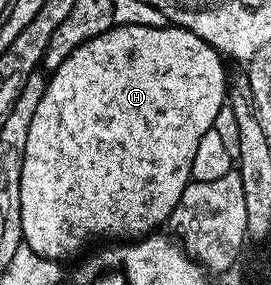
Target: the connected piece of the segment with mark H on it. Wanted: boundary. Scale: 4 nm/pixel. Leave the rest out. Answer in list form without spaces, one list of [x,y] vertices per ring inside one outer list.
[[[117,25],[104,34],[76,46],[68,58],[57,68],[46,81],[44,98],[32,114],[32,126],[28,126],[28,142],[24,146],[24,162],[20,170],[20,226],[25,247],[31,252],[40,254],[46,260],[63,262],[74,256],[89,240],[98,240],[103,236],[106,242],[134,242],[143,236],[149,236],[169,221],[180,194],[192,182],[192,157],[196,146],[204,134],[214,127],[216,114],[226,104],[226,81],[228,68],[225,68],[223,57],[208,42],[204,42],[187,28],[177,26]]]

